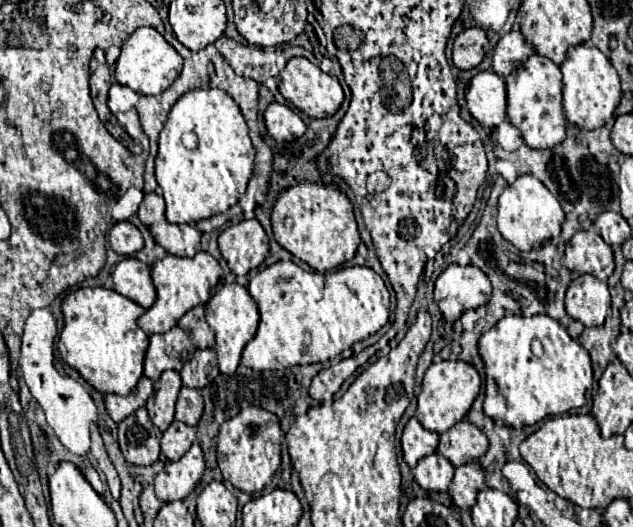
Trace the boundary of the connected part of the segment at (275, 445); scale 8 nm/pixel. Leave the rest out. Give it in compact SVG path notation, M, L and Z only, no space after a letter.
M251 405L241 409L235 417L227 419L219 427L217 435L217 463L225 481L243 493L257 495L265 485L271 483L275 471L281 465L281 427L277 415L263 407Z

